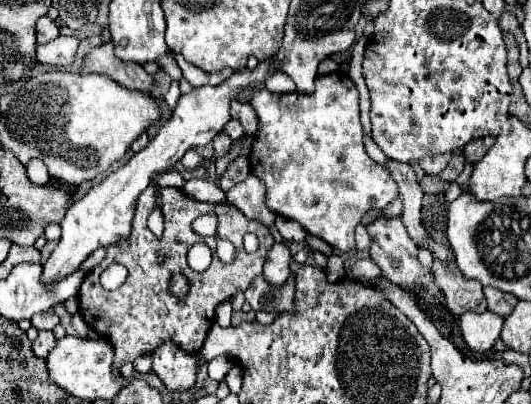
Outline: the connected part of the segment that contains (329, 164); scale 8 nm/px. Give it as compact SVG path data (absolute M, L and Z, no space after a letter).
M336 71L336 73L330 73L330 75L318 75L316 77L316 91L310 93L310 95L306 95L306 93L282 93L282 95L278 95L278 93L270 93L268 89L252 89L252 93L248 97L248 105L256 111L256 117L258 117L258 131L254 135L248 159L250 159L252 173L266 185L266 207L272 209L280 217L298 221L304 227L306 233L310 233L310 235L326 241L334 249L340 249L344 253L348 253L350 249L354 249L354 229L356 229L356 225L362 221L362 217L370 209L384 209L390 201L394 201L398 197L398 187L396 187L394 179L390 177L390 173L386 173L384 165L378 165L376 161L372 161L368 157L368 153L364 151L364 143L362 143L364 131L362 131L362 123L360 123L358 89L352 83L352 79L346 73L342 73L342 71Z

